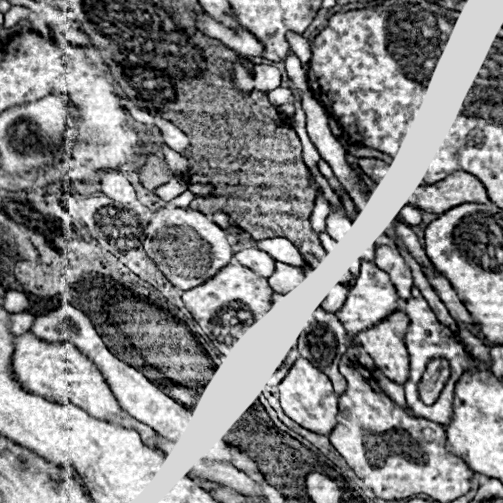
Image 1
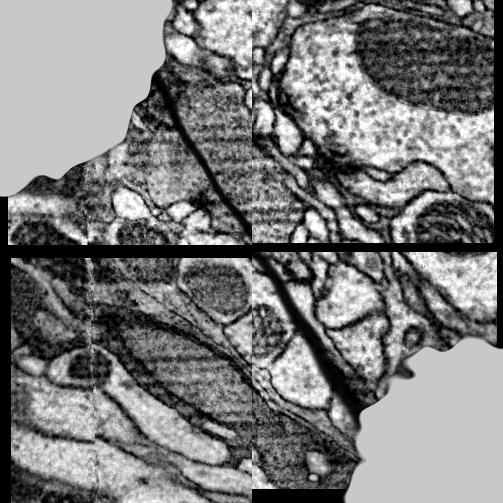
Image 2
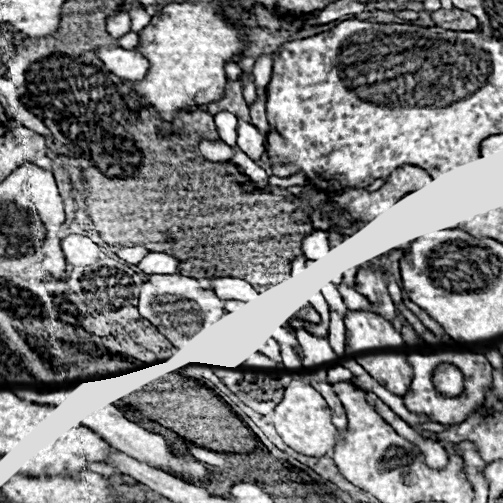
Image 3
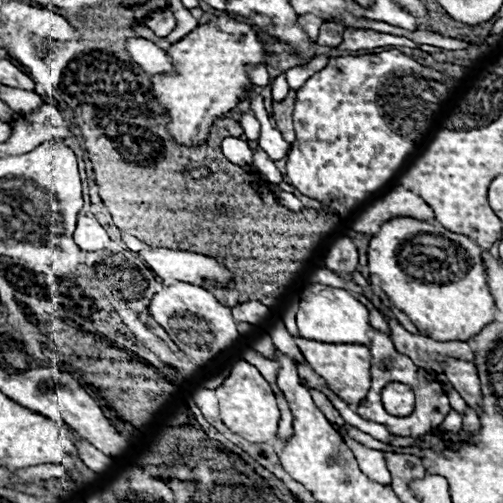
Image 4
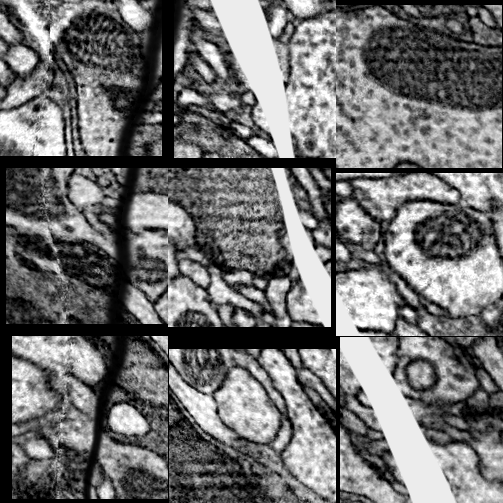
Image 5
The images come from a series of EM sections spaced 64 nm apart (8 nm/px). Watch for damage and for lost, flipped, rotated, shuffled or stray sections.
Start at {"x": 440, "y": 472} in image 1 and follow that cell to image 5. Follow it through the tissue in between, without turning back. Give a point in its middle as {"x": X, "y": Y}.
{"x": 319, "y": 458}

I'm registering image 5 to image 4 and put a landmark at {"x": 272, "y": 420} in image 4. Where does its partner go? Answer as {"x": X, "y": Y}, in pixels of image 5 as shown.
{"x": 269, "y": 421}

